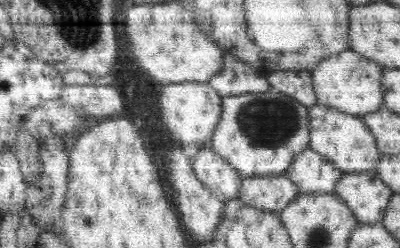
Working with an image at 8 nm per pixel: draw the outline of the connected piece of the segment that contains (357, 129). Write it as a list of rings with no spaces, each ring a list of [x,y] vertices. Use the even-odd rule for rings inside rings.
[[[316,103],[308,108],[308,121],[310,121],[308,148],[322,155],[340,171],[344,173],[372,171],[381,160],[382,154],[376,147],[374,135],[357,115],[346,114]]]

